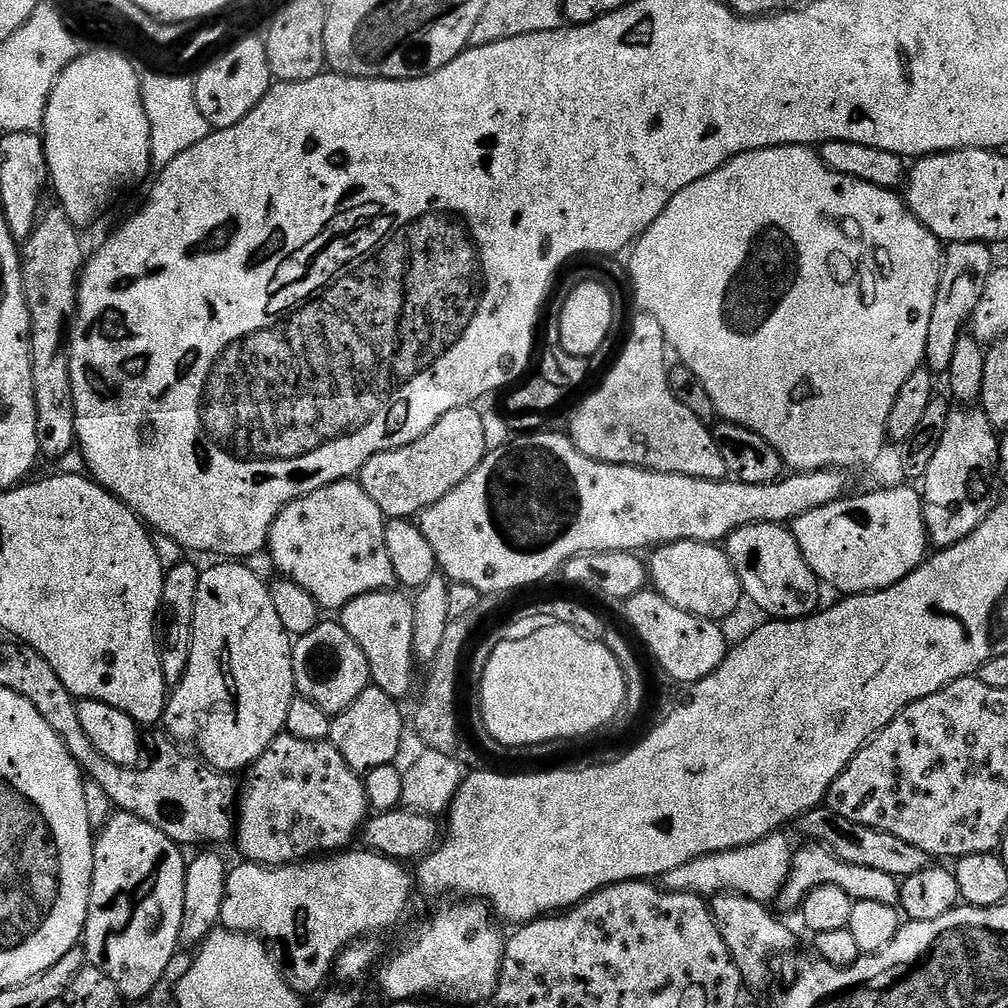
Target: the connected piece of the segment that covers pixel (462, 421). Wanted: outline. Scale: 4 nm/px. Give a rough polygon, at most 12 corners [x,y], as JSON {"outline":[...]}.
{"outline":[[450,410],[374,454],[358,482],[394,520],[446,498],[489,453],[484,412]]}

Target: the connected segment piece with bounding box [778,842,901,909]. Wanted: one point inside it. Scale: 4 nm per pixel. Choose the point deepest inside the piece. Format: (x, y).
(813, 865)

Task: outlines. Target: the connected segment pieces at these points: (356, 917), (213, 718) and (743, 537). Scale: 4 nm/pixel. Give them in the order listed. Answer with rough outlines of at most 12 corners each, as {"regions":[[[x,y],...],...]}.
{"regions":[[[376,852],[240,862],[220,924],[277,940],[307,998],[345,948],[404,916]],[[247,563],[204,568],[163,727],[251,768],[297,696],[293,637]],[[791,527],[728,535],[740,591],[778,620],[821,607]]]}

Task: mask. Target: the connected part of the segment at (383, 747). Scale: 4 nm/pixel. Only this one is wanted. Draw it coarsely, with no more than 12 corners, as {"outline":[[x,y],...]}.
{"outline":[[370,686],[332,716],[328,740],[366,774],[396,764],[401,705]]}

